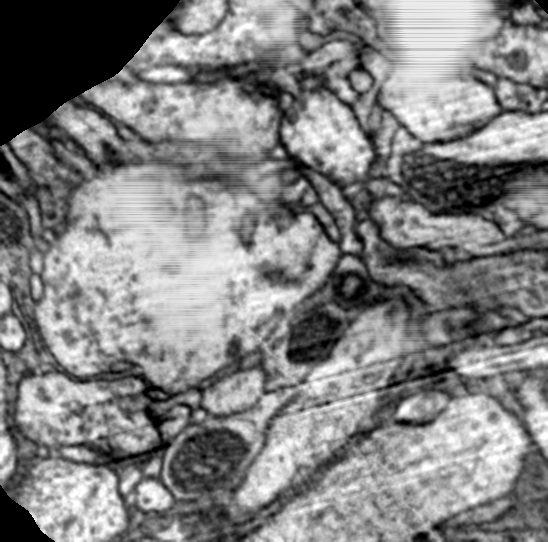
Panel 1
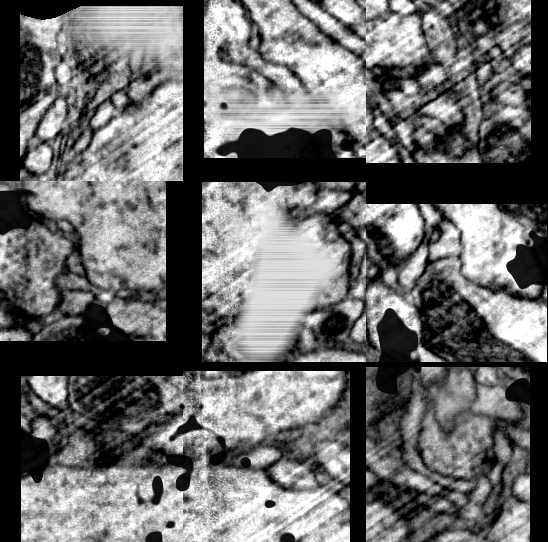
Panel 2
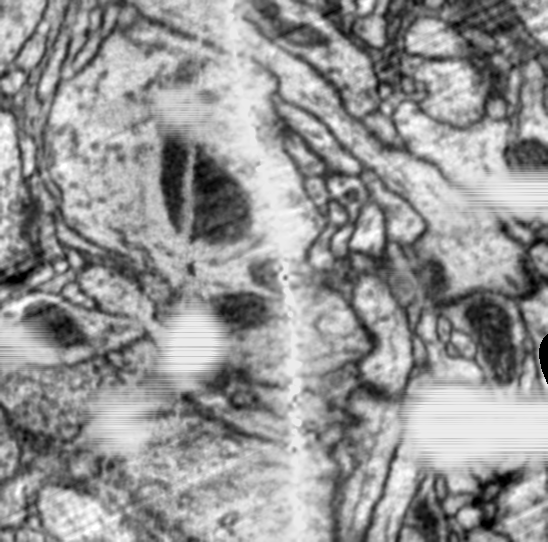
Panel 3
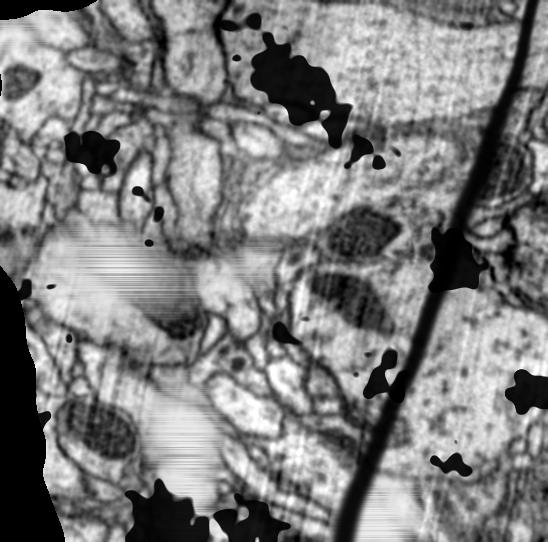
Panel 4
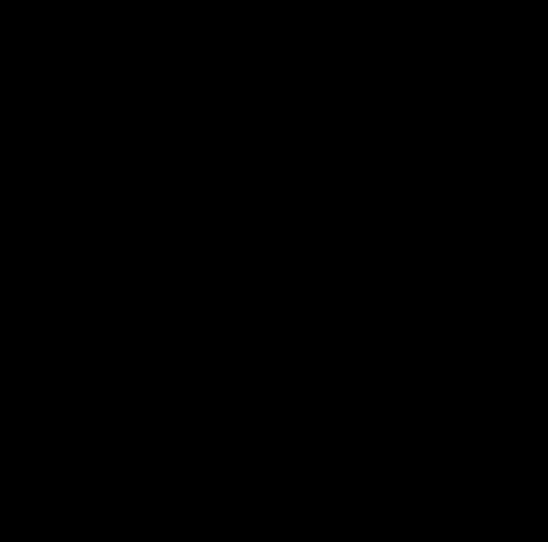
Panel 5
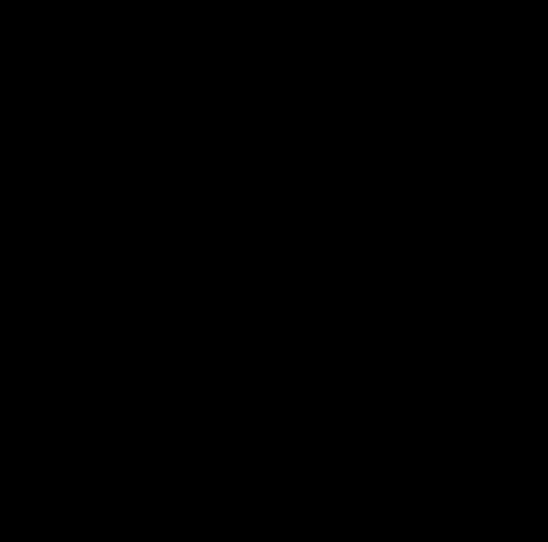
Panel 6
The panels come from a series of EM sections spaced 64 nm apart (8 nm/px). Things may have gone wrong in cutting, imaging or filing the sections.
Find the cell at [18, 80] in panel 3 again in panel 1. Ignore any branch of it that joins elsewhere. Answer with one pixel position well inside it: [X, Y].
[10, 332]

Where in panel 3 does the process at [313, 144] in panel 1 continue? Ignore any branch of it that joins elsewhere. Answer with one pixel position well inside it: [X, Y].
[383, 128]

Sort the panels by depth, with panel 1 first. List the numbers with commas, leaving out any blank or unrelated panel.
1, 2, 4, 3

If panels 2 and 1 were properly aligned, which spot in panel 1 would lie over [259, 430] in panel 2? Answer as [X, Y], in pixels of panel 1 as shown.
[376, 386]

